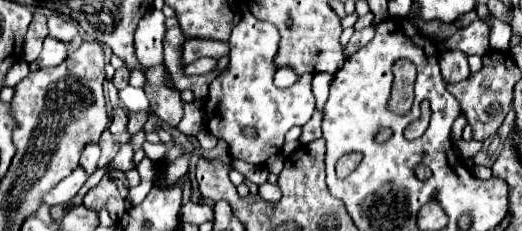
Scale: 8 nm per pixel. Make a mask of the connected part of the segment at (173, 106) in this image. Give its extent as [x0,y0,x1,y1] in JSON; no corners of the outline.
[146,66,182,128]

